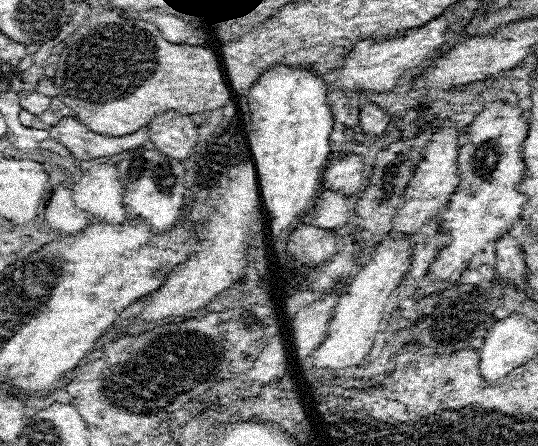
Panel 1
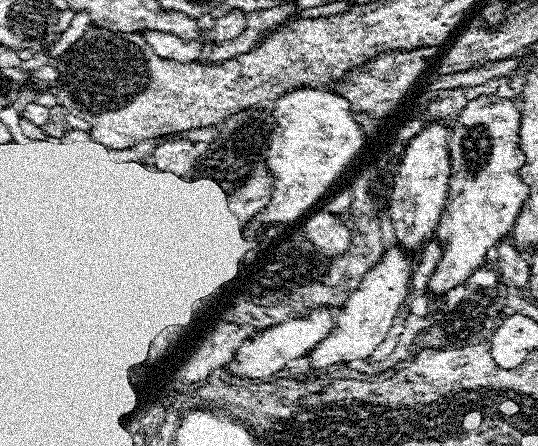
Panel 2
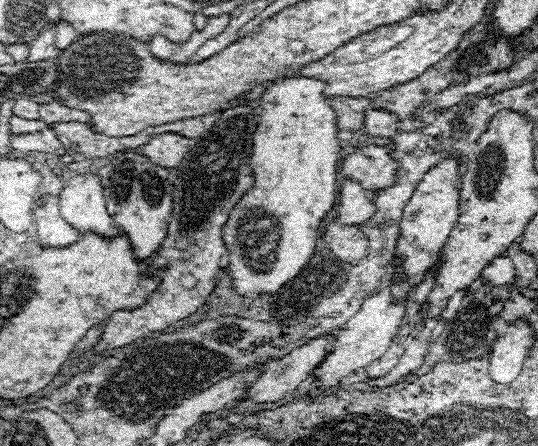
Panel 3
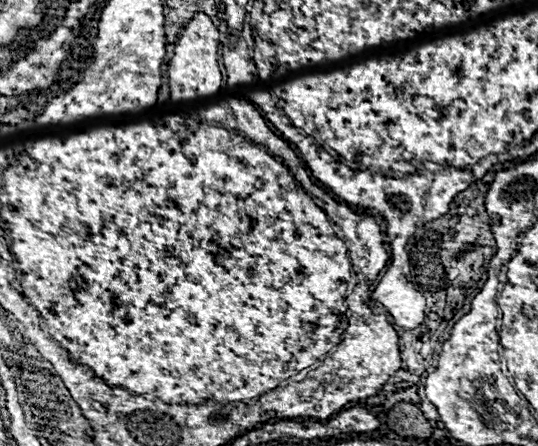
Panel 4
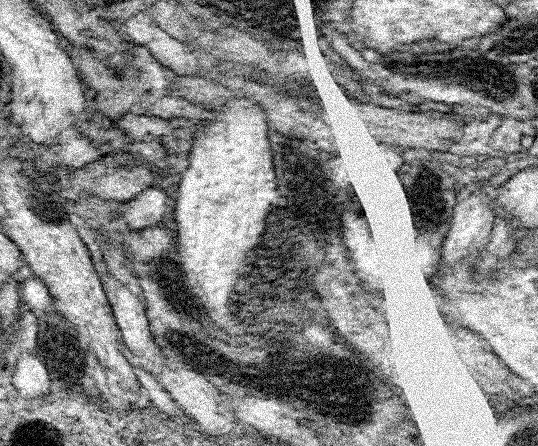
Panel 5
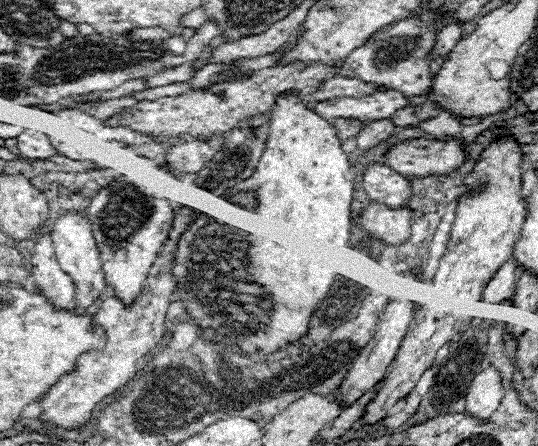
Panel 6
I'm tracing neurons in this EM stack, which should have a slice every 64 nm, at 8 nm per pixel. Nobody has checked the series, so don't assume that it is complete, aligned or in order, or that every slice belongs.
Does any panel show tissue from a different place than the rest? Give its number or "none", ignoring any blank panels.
4

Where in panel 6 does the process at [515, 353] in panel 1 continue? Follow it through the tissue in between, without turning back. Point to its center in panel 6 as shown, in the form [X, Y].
[485, 395]

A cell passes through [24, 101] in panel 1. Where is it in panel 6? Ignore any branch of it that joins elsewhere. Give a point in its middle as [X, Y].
[33, 144]

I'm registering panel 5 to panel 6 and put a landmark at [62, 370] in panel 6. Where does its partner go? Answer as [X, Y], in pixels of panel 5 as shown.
[494, 350]

